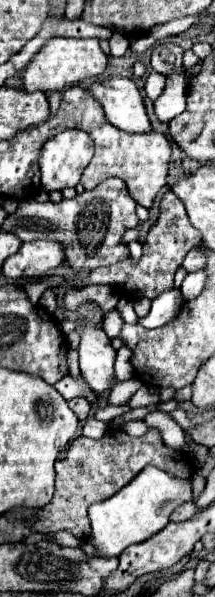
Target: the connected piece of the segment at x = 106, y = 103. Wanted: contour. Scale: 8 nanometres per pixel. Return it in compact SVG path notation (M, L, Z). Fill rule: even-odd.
M106 78L102 84L92 84L90 92L102 104L106 120L124 132L152 132L140 90L130 78Z

